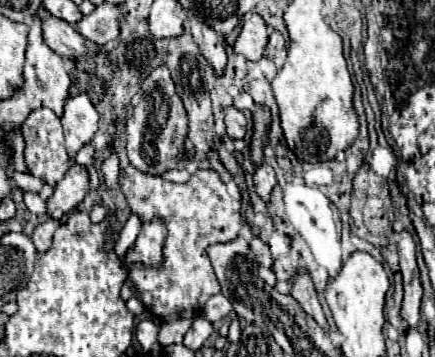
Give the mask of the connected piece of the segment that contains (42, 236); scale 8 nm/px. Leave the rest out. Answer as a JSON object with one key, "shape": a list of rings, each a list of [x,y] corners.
{"shape":[[[49,219],[49,221],[41,223],[41,225],[37,225],[37,229],[35,229],[33,237],[31,237],[37,251],[47,251],[51,247],[51,237],[53,237],[53,233],[55,233],[55,229],[59,225],[61,225],[61,221],[57,221],[57,219]]]}

